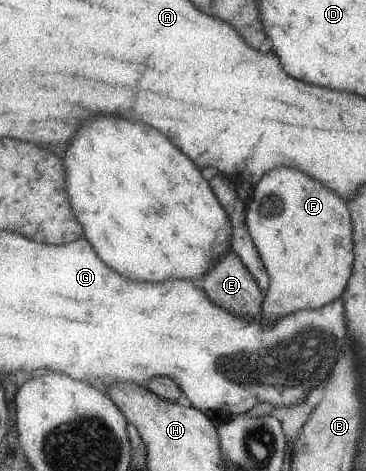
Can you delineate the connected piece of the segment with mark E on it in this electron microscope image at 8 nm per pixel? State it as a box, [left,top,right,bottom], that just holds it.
[200,251,266,320]

